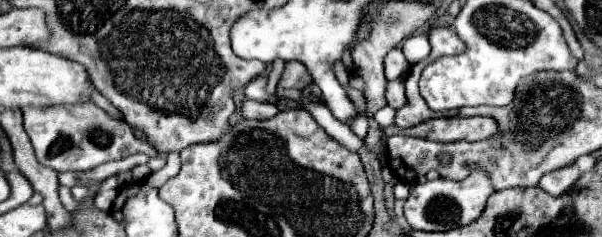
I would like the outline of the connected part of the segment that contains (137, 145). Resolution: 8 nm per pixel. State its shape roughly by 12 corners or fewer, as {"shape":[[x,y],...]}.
{"shape":[[92,102],[26,108],[38,162],[92,170],[156,150]]}

